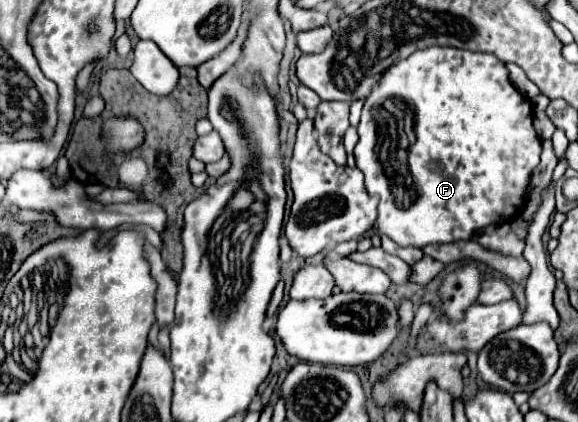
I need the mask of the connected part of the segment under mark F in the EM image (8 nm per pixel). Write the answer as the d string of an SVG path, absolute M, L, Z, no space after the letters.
M432 46L428 50L418 50L406 60L400 60L392 64L378 84L372 88L372 94L366 98L364 108L362 108L362 118L358 124L358 144L354 148L354 158L356 166L362 170L366 178L366 190L368 194L380 196L378 202L378 232L388 234L394 242L400 246L416 246L422 248L426 244L440 244L440 242L456 242L456 240L470 240L474 230L486 228L490 224L502 224L510 222L518 212L522 210L524 204L524 194L528 190L530 174L540 162L540 138L536 136L532 128L532 106L526 100L526 96L516 90L510 80L508 80L508 70L504 62L500 62L492 54L482 54L482 52L470 52L470 50L460 50L460 48L438 48Z

